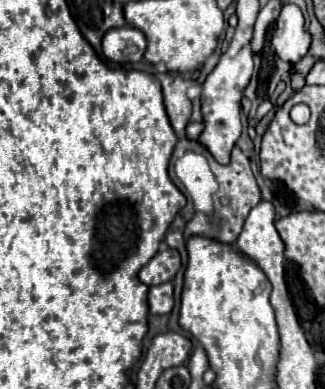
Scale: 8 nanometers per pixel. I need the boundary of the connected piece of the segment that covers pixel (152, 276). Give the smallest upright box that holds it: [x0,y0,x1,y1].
[138,248,180,286]

